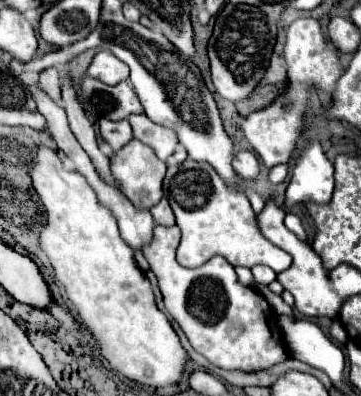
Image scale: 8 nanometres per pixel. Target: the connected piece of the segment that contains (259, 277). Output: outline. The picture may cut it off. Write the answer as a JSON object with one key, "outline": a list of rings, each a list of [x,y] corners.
{"outline":[[[253,266],[251,272],[253,272],[253,276],[255,276],[255,280],[259,284],[271,284],[277,278],[277,274],[271,268],[267,268],[267,266]]]}

